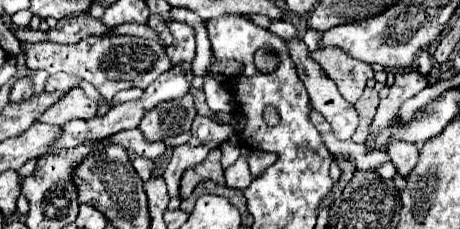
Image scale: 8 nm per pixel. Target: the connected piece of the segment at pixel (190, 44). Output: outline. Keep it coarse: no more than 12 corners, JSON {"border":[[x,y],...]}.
{"border":[[172,21],[174,43],[166,49],[172,65],[196,55],[190,25]]}

